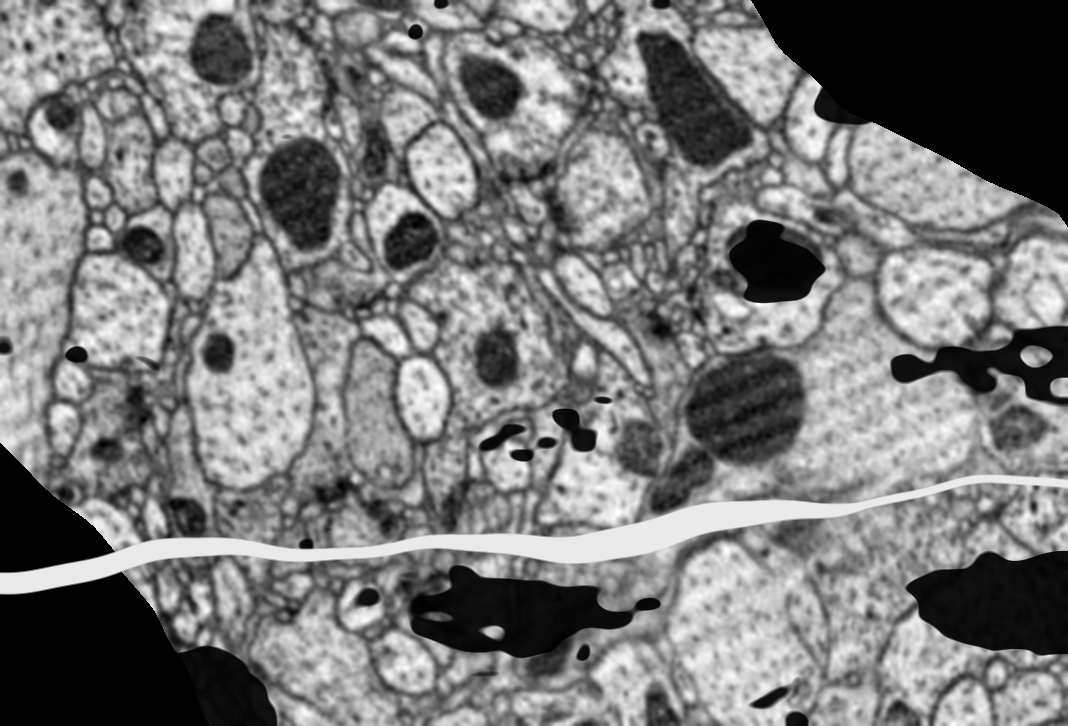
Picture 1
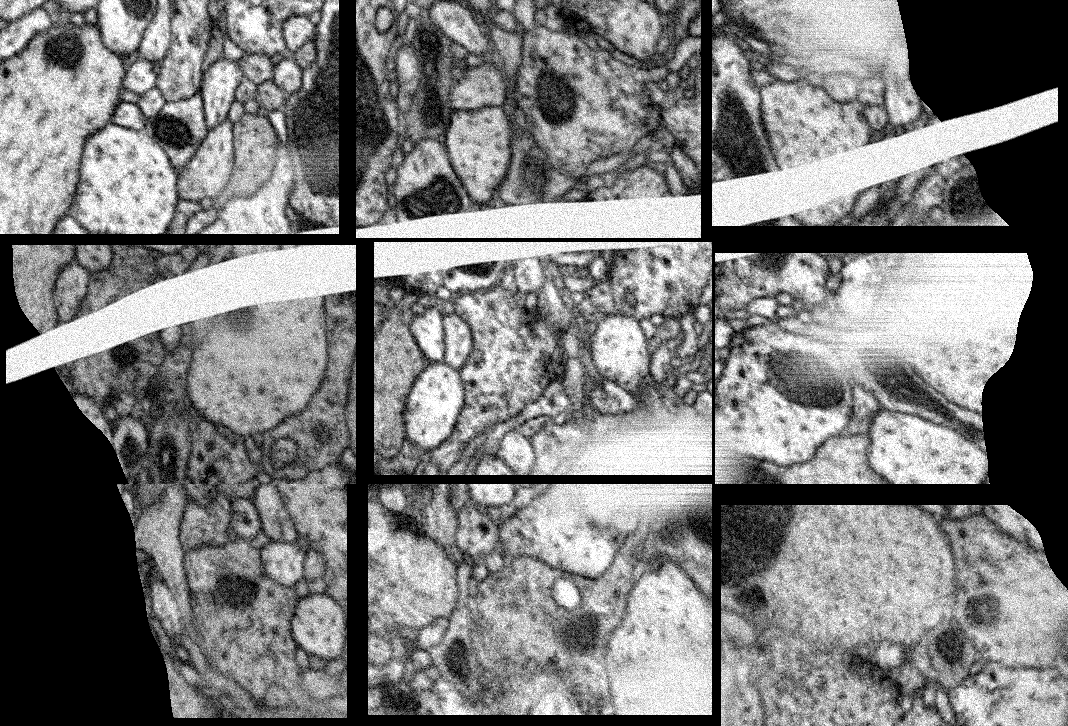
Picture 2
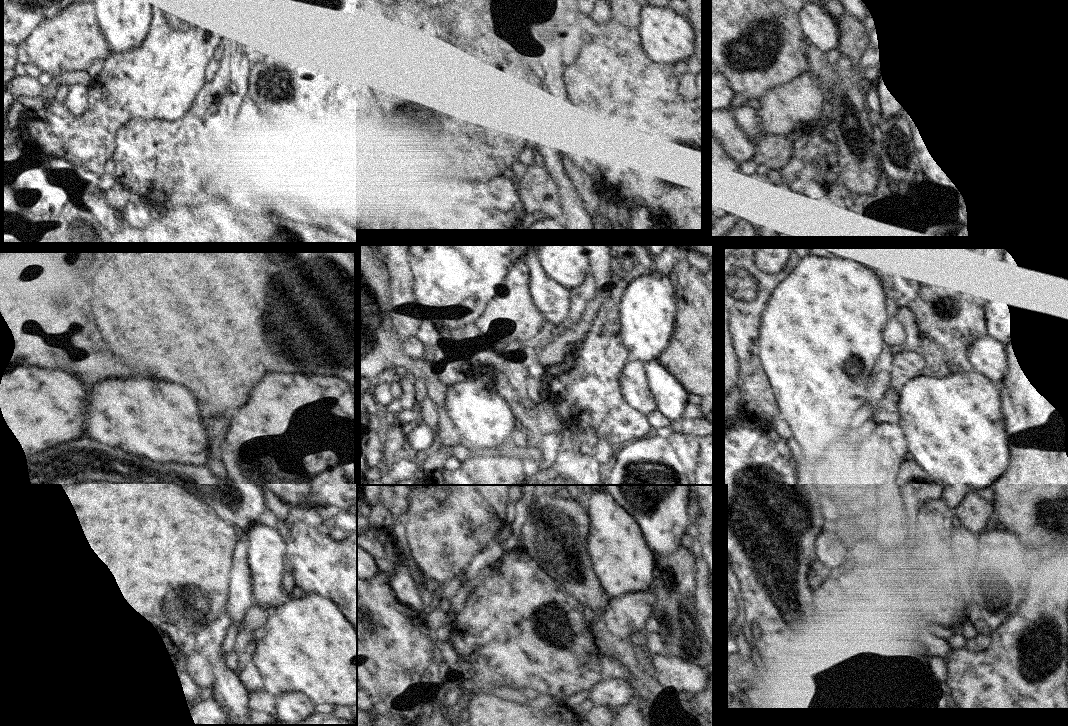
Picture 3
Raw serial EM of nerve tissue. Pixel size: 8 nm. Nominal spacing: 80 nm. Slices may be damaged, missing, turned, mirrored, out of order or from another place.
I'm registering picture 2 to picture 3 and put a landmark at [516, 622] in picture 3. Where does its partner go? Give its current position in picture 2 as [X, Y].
[591, 119]

